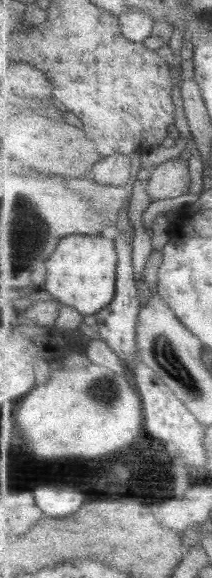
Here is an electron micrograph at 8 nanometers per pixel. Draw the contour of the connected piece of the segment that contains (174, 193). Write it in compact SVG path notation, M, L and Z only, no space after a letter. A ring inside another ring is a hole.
M177 157L152 170L151 179L146 187L155 201L161 201L189 193L191 181L193 177L189 169L189 161L187 158L183 161Z

